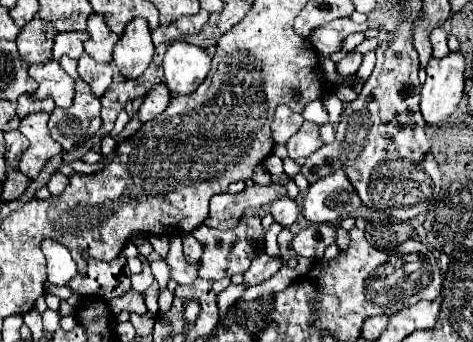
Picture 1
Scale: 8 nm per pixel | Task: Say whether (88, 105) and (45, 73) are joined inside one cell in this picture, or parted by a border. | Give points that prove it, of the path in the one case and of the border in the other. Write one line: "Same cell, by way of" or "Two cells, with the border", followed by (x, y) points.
Two cells, with the border (55, 106), (68, 109), (72, 105), (75, 96), (75, 80), (72, 77), (69, 77), (66, 74), (66, 72), (62, 70), (59, 61)

